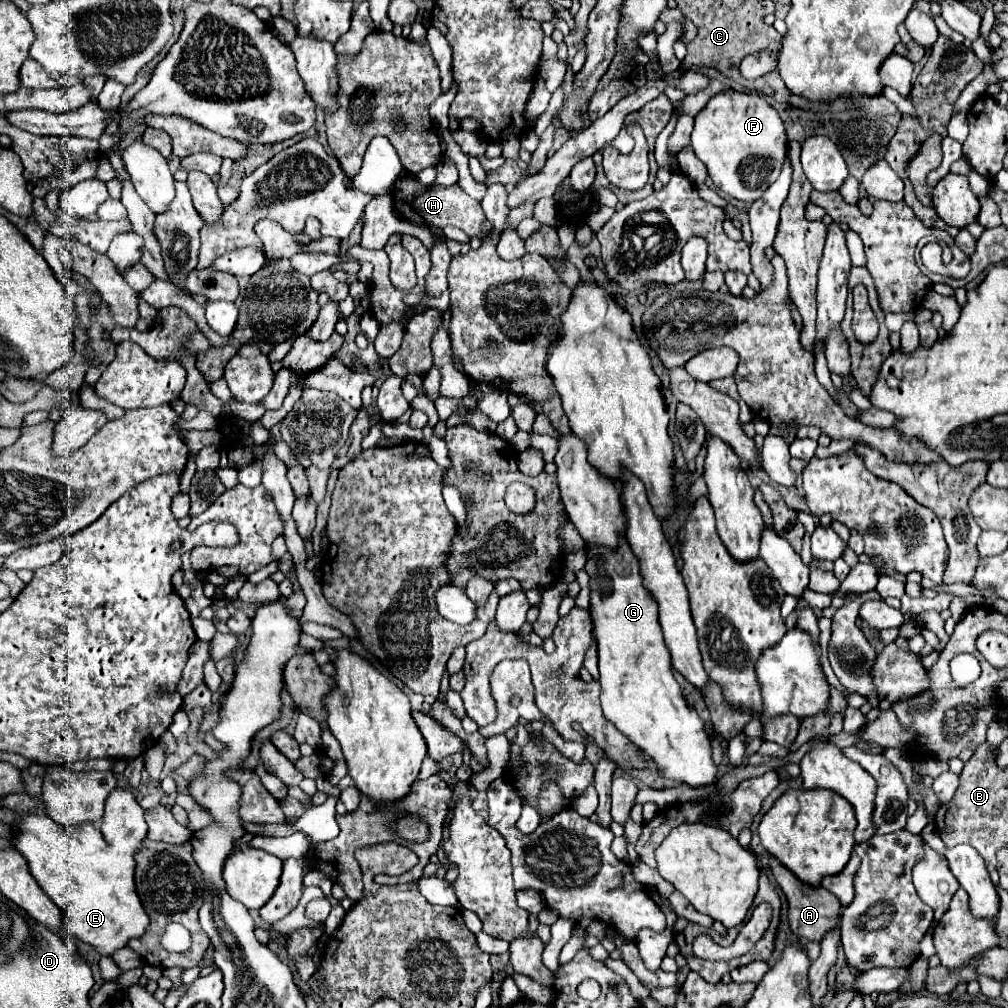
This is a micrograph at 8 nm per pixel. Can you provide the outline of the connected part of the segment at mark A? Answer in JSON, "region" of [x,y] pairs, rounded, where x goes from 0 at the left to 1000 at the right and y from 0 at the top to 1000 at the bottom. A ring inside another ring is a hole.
{"region":[[[763,850],[763,864],[767,868],[767,872],[771,874],[771,878],[777,882],[777,886],[781,888],[783,894],[783,920],[789,928],[803,932],[803,934],[814,934],[816,926],[824,920],[828,920],[830,910],[834,908],[834,896],[828,888],[824,888],[820,882],[816,880],[805,880],[797,874],[793,874],[779,858],[775,858],[769,850]]]}

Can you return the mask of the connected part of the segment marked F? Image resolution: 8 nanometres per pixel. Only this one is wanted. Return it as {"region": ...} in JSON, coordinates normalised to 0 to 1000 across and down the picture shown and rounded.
{"region":[[[721,88],[703,98],[691,112],[686,146],[699,162],[703,176],[723,195],[747,201],[769,182],[781,154],[781,132],[773,112],[757,94]]]}

